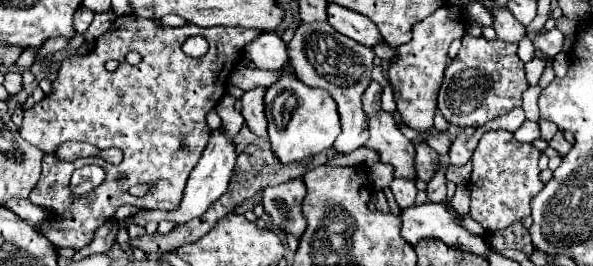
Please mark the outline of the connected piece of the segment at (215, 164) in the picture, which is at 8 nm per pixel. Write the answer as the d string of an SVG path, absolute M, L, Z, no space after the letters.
M215 130L211 132L211 138L209 138L209 144L201 156L201 160L197 162L197 166L193 168L189 180L187 180L187 186L185 186L185 194L183 194L183 200L179 204L179 208L175 208L173 211L161 211L161 210L141 210L135 214L132 218L132 223L145 226L147 222L152 219L157 219L158 222L162 220L169 220L175 224L175 228L203 216L203 212L207 212L207 208L217 202L225 192L227 192L227 186L229 186L229 178L233 174L233 166L235 166L235 148L233 148L233 142L229 138L223 136L221 130Z

